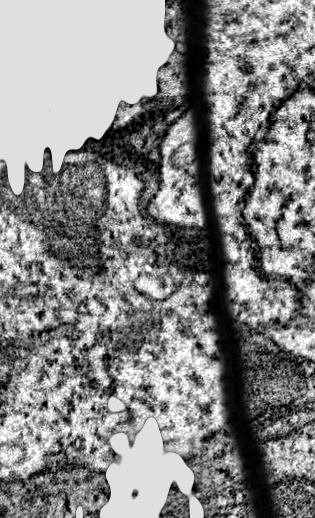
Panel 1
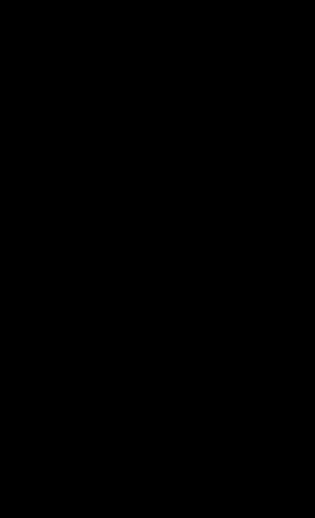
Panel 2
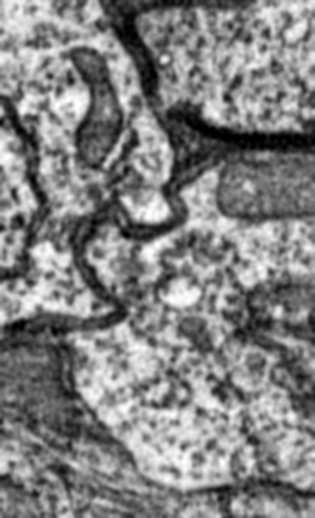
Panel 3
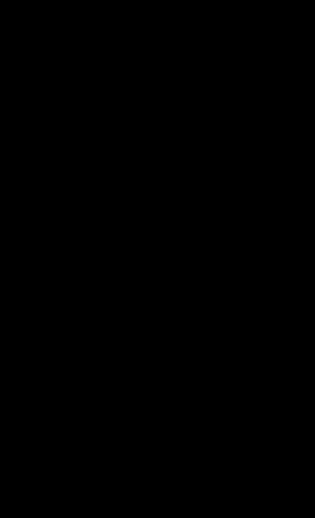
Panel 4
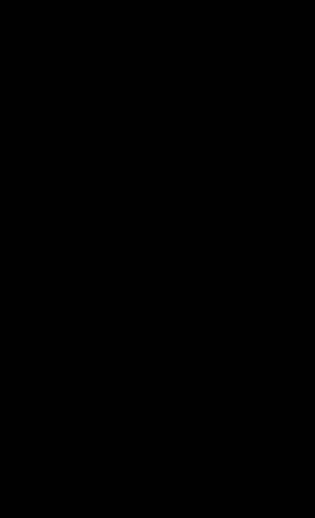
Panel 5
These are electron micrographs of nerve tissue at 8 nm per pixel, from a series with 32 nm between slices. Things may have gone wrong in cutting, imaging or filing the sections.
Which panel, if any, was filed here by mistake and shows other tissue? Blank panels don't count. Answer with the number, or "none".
none

